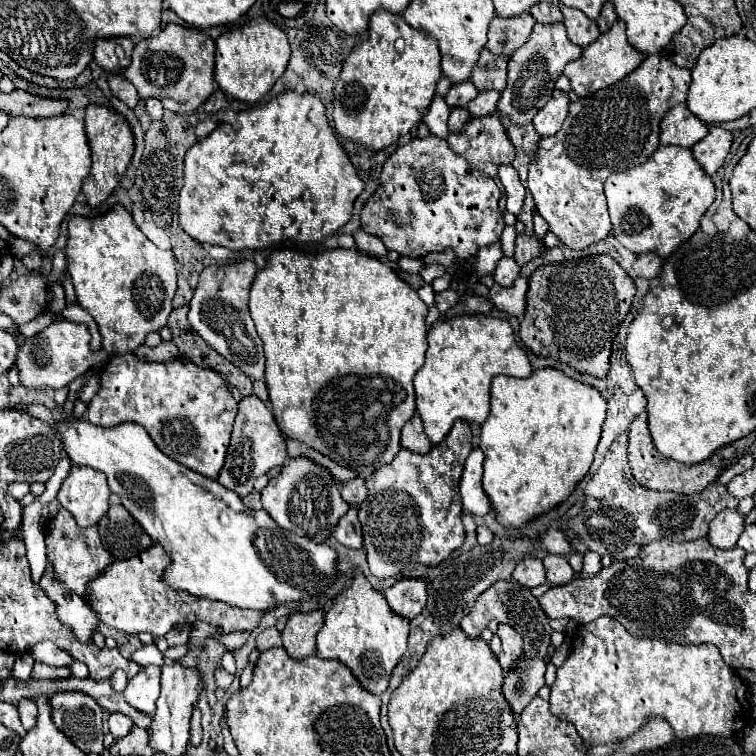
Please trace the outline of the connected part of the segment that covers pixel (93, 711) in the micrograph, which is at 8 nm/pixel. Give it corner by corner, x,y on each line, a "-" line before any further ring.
55,693
51,697
53,723
65,733
81,751
101,753
103,709
87,693

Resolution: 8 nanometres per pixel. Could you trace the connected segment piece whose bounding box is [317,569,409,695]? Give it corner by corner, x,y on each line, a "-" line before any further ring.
361,569
353,571
349,585
337,593
331,609
325,613
325,625
317,635
317,655
323,659
339,659
349,665
353,675
373,695
381,695
387,689
393,667
407,651
409,621
397,617
389,609
385,595
371,587

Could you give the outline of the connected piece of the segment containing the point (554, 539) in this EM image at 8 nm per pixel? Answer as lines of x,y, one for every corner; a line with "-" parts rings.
549,529
549,533
545,537
541,537
541,545
549,553
559,553
559,555
569,555
573,551
569,537
559,529

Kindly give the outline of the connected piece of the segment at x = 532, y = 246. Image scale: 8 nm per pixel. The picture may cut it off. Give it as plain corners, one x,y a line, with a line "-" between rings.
517,237
515,241
515,261
519,265
525,265
527,261
531,261
533,257
539,257
543,253
543,245
535,239
529,239
529,237

